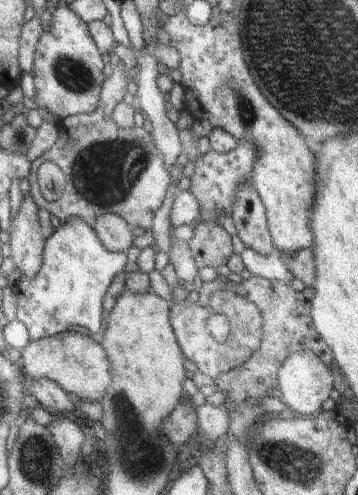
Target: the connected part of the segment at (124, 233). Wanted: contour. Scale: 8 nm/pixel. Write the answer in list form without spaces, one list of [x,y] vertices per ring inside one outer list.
[[[101,214],[93,229],[104,248],[113,252],[127,253],[135,238],[130,225],[117,214]]]

